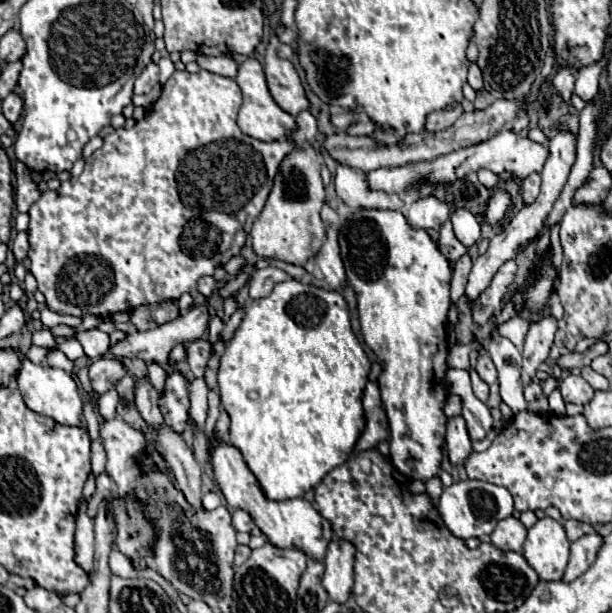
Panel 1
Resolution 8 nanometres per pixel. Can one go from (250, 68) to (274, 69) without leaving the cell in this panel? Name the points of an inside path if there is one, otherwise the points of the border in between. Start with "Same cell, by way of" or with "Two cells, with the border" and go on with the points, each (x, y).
Two cells, with the border (262, 61), (266, 82), (275, 103), (283, 111), (296, 116)

